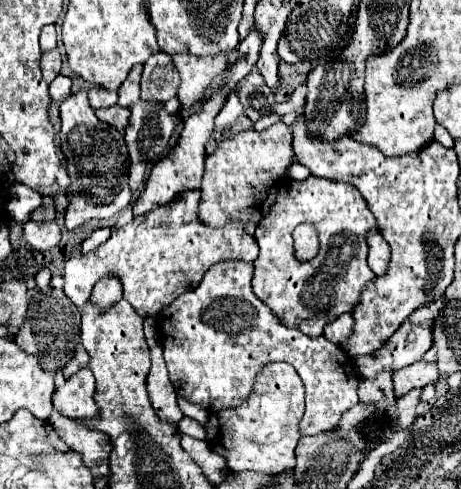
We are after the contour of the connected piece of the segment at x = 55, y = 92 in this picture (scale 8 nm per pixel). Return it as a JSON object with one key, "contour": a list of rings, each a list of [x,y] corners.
{"contour":[[[58,75],[50,83],[50,97],[52,97],[52,101],[66,99],[70,95],[70,87],[72,87],[72,79],[70,77],[64,77],[64,75]]]}

